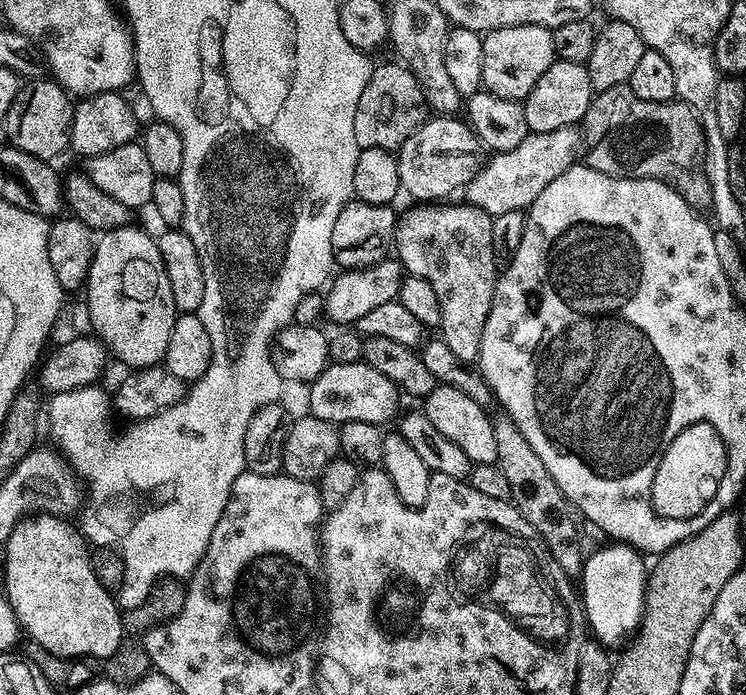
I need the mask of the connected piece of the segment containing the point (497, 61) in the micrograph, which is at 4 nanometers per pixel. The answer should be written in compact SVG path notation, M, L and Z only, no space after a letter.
M506 26L502 30L483 33L482 82L483 91L523 102L534 90L534 82L550 70L556 61L552 29L542 26Z

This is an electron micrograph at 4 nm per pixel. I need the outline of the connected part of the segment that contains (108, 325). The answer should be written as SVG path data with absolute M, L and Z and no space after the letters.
M132 227L115 228L95 241L86 299L91 331L115 359L117 356L122 363L129 364L129 369L139 370L163 361L178 313L156 236Z

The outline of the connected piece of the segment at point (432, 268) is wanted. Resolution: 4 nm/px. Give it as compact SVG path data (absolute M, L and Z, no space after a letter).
M470 203L460 204L454 208L438 206L435 207L438 209L432 211L416 210L406 216L401 215L396 225L394 252L400 263L404 265L407 275L422 278L422 282L430 282L434 294L438 294L438 306L442 306L442 322L438 329L439 339L444 340L446 345L450 346L451 353L455 357L465 362L472 362L480 354L482 332L490 314L498 279L498 261L494 256L491 237L493 216Z

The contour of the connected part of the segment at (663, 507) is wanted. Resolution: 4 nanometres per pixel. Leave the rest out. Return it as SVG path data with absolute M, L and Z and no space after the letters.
M703 420L692 423L675 436L663 452L651 484L652 509L664 518L690 518L710 502L718 490L718 482L725 474L728 455L721 435L710 423Z

